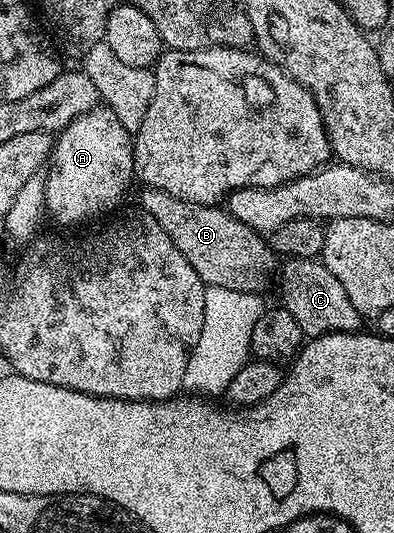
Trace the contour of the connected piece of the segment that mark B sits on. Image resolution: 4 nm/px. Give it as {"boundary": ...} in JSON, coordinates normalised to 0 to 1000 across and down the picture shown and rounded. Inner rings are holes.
{"boundary":[[[373,353],[365,362],[358,388],[388,402],[388,409],[398,409],[409,432],[419,432],[429,447],[439,447],[439,462],[449,462],[449,469],[470,477],[470,492],[480,492],[480,499],[500,507],[518,535],[665,550],[668,538],[685,525],[690,531],[703,480],[685,456],[660,437],[622,424],[622,417],[591,409],[574,388],[482,383],[396,353]]]}

